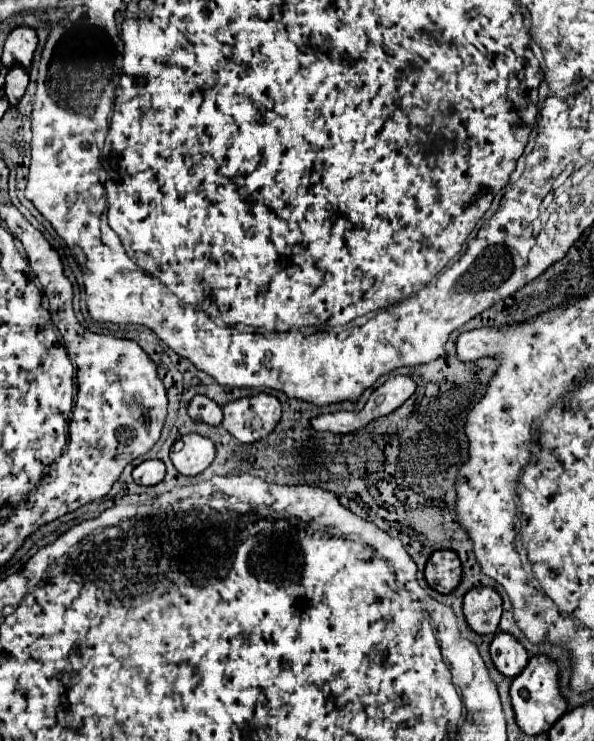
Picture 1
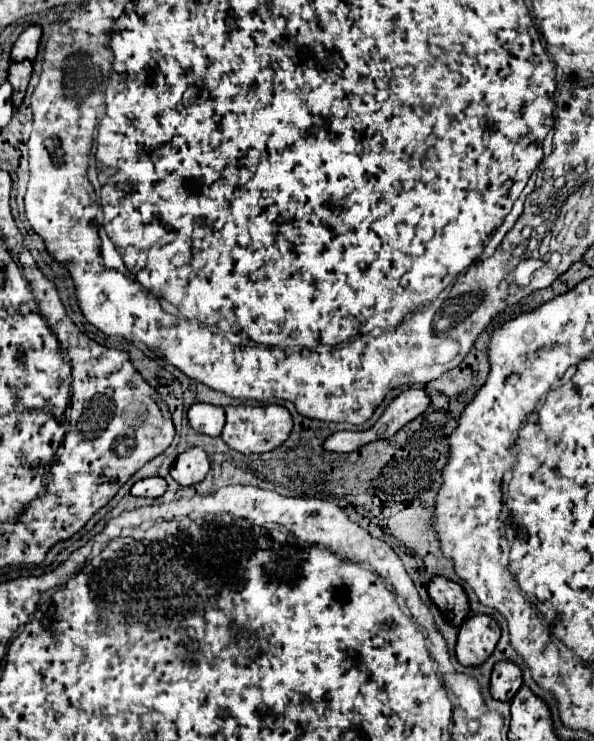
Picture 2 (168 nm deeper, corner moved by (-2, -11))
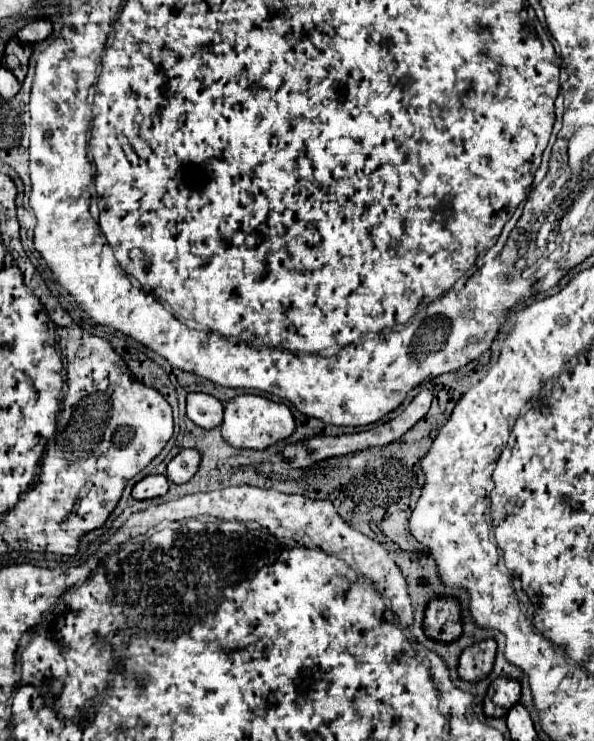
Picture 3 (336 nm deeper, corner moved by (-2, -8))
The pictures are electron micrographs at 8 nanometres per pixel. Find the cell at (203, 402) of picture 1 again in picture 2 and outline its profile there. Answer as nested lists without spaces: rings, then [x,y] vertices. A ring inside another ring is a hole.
[[[196,403],[188,409],[188,421],[194,431],[216,437],[224,429],[224,409],[208,403]]]

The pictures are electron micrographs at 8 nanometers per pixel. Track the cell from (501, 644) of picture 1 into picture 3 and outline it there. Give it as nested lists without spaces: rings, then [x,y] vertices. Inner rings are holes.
[[[498,678],[490,684],[484,698],[484,714],[490,718],[502,718],[520,700],[520,684],[516,680]]]

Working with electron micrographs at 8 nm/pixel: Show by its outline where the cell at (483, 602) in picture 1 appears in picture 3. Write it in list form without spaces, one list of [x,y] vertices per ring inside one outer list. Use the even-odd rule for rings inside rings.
[[[484,640],[476,646],[466,648],[460,656],[458,676],[466,682],[484,680],[492,672],[494,656],[496,656],[496,642],[494,640]]]

